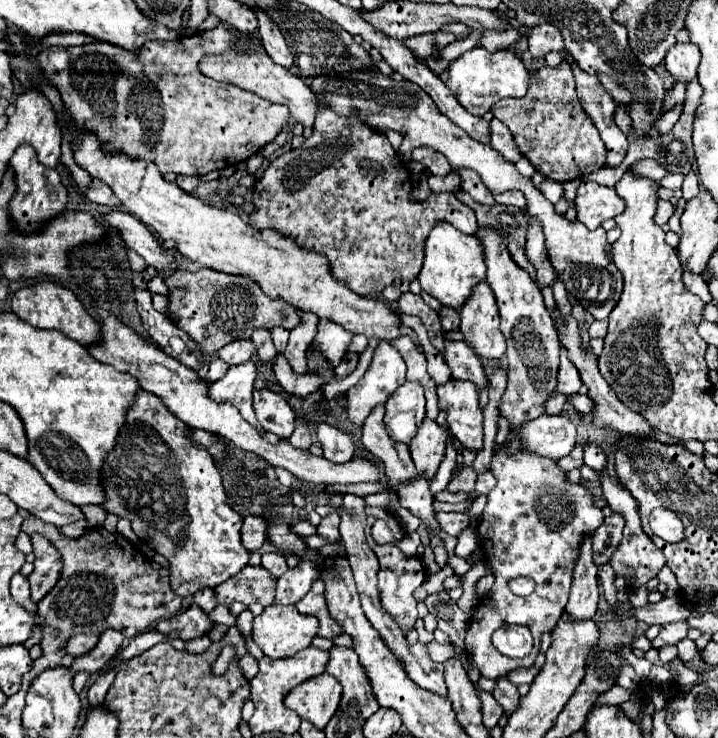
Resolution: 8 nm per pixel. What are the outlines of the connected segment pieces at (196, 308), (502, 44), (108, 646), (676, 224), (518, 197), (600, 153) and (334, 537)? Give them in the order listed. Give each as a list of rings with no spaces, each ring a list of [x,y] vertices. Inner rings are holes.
[[[180,257],[180,269],[172,275],[172,281],[166,283],[170,287],[168,309],[178,317],[178,327],[184,329],[198,345],[204,355],[212,355],[222,349],[228,341],[250,337],[254,329],[266,327],[284,327],[294,329],[300,325],[300,315],[286,301],[272,301],[264,295],[264,291],[248,277],[232,277],[220,271],[196,265],[184,257]],[[172,285],[184,285],[184,289],[172,289]]]
[[[508,29],[508,33],[492,33],[492,31],[484,31],[480,41],[478,41],[478,47],[482,49],[488,49],[490,53],[496,53],[496,51],[502,51],[502,49],[508,49],[514,41],[518,39],[518,29]]]
[[[106,629],[100,635],[98,645],[90,653],[86,653],[86,655],[75,659],[72,666],[70,666],[71,671],[73,673],[79,671],[96,673],[96,671],[100,671],[120,651],[122,643],[124,643],[124,635],[122,633],[116,633],[114,629]]]
[[[680,198],[678,200],[678,205],[676,205],[676,211],[674,211],[674,215],[670,217],[670,229],[677,233],[678,235],[682,234],[682,229],[680,226],[680,217],[682,215],[682,209],[684,209],[684,205],[686,205],[686,200]]]
[[[504,191],[500,195],[494,195],[496,203],[508,203],[508,205],[516,205],[516,207],[526,207],[526,197],[522,191]]]
[[[560,63],[556,69],[544,67],[536,71],[536,75],[530,77],[528,93],[522,99],[498,101],[492,107],[492,113],[512,131],[518,151],[544,177],[566,183],[606,167],[606,147],[576,97],[576,85],[568,63]]]
[[[332,511],[318,525],[318,535],[328,539],[328,543],[336,543],[338,541],[338,525],[340,525],[340,513]]]

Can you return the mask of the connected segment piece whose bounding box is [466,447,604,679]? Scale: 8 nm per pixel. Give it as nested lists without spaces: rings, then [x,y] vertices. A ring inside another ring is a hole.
[[[506,447],[496,449],[490,471],[494,473],[498,485],[494,487],[494,491],[488,493],[488,505],[484,507],[484,513],[482,513],[482,519],[478,525],[478,535],[480,535],[480,539],[484,539],[484,541],[480,541],[480,549],[484,553],[484,561],[488,561],[492,573],[496,577],[496,583],[490,589],[490,593],[478,603],[476,613],[472,615],[472,623],[470,623],[470,629],[466,635],[466,651],[472,655],[472,661],[480,669],[482,677],[498,679],[518,667],[530,667],[534,663],[534,659],[540,651],[542,633],[548,633],[556,627],[558,619],[564,613],[564,605],[568,603],[568,591],[572,585],[572,571],[574,571],[574,563],[576,563],[576,557],[580,551],[580,541],[582,541],[582,537],[592,535],[602,525],[604,513],[602,513],[602,509],[598,509],[594,505],[594,497],[590,495],[586,485],[568,483],[566,471],[562,471],[554,459],[544,459],[538,453],[522,449],[522,451],[516,451],[510,455]],[[514,577],[534,577],[536,591],[528,597],[514,595],[508,589],[508,579],[514,579]],[[502,625],[524,625],[532,631],[534,649],[528,657],[510,659],[510,657],[500,655],[494,649],[492,633]]]

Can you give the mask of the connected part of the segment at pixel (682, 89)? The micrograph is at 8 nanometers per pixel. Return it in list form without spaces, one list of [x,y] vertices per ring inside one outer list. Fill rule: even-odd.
[[[676,83],[668,93],[666,93],[666,107],[672,109],[676,103],[680,103],[686,95],[686,83]]]

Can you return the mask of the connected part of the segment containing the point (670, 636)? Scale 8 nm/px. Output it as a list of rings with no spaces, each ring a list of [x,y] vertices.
[[[680,621],[680,623],[668,623],[668,625],[662,625],[660,629],[660,635],[651,642],[652,647],[660,649],[664,645],[676,645],[678,641],[682,641],[688,633],[688,625],[686,621]]]

